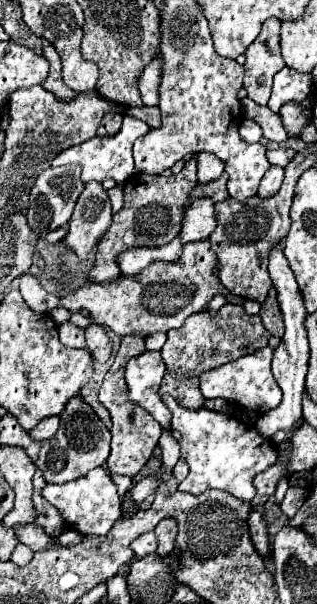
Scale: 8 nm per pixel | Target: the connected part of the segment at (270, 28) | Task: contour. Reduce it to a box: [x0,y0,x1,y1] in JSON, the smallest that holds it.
[243,18,285,106]

